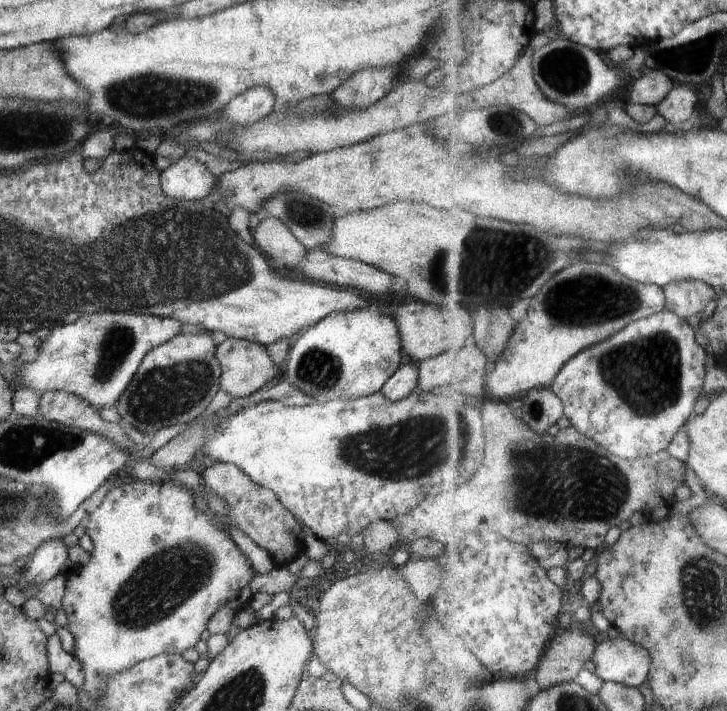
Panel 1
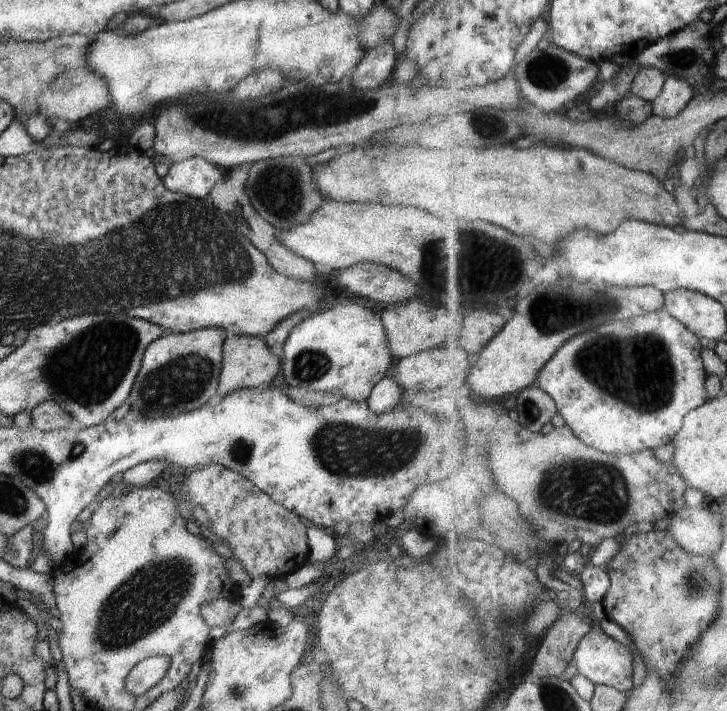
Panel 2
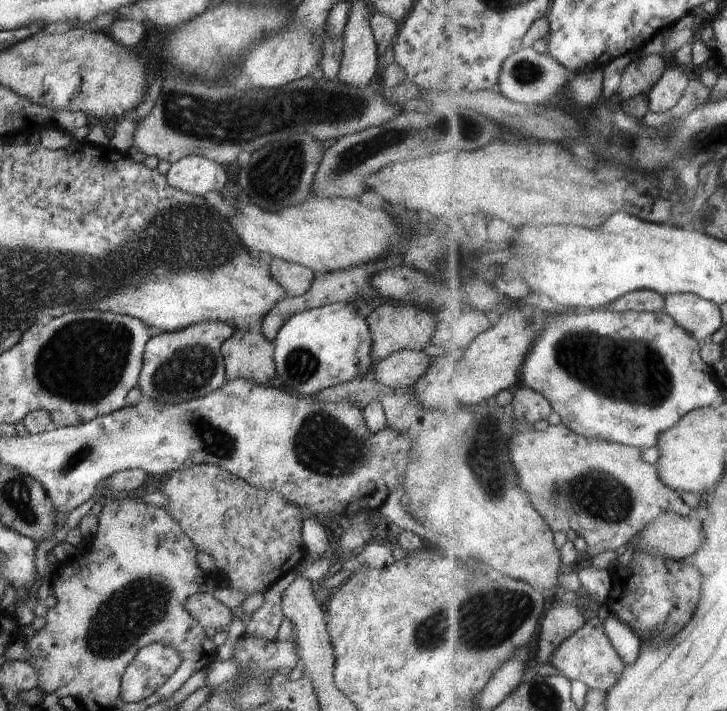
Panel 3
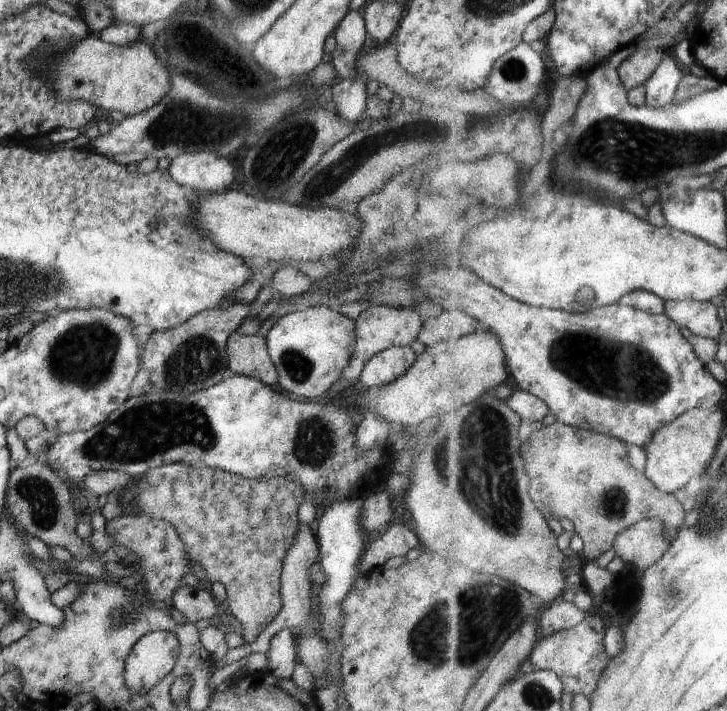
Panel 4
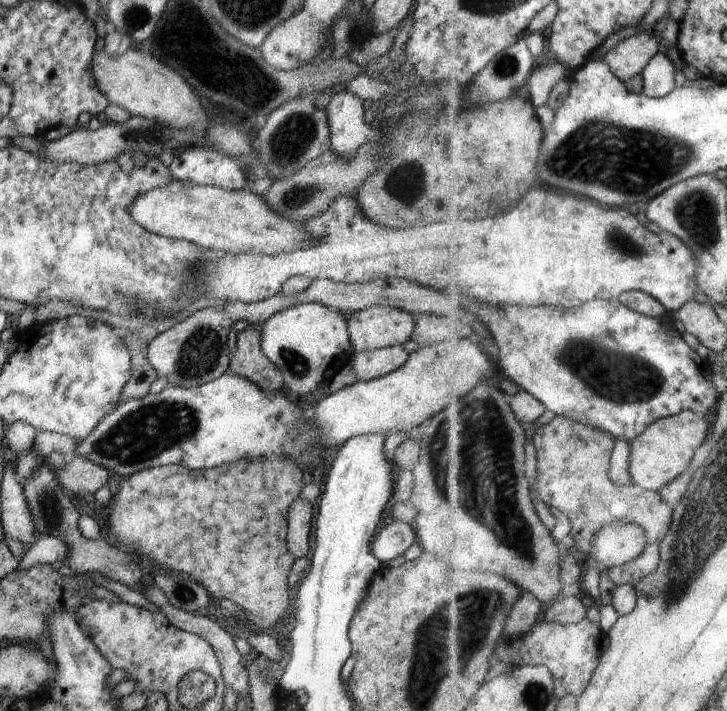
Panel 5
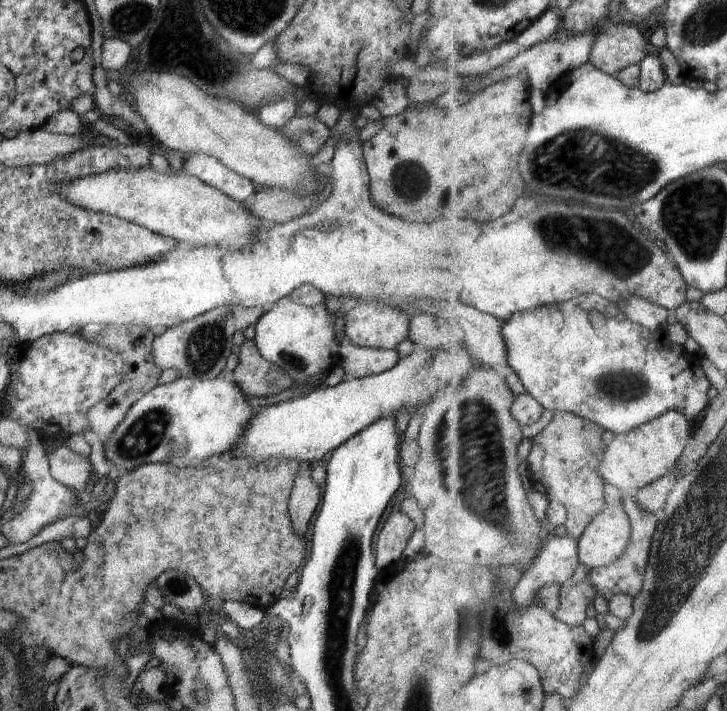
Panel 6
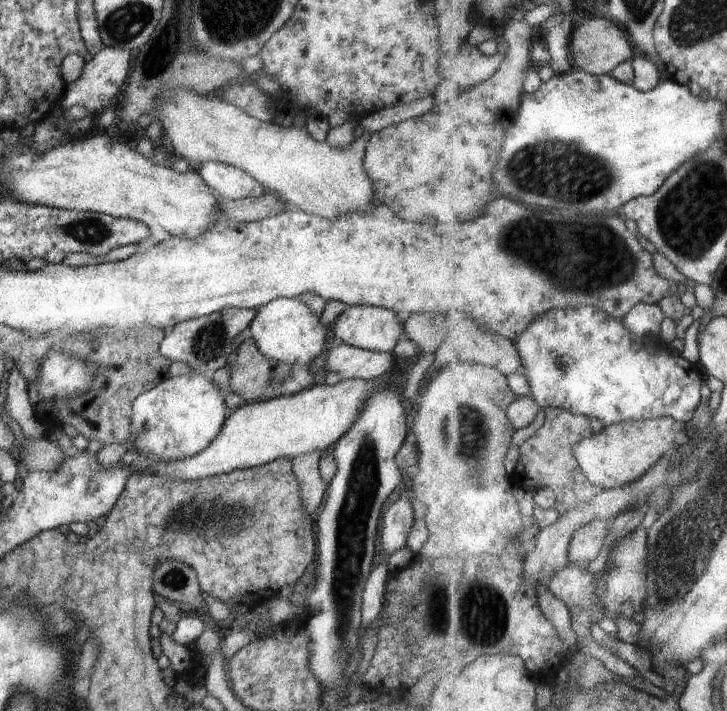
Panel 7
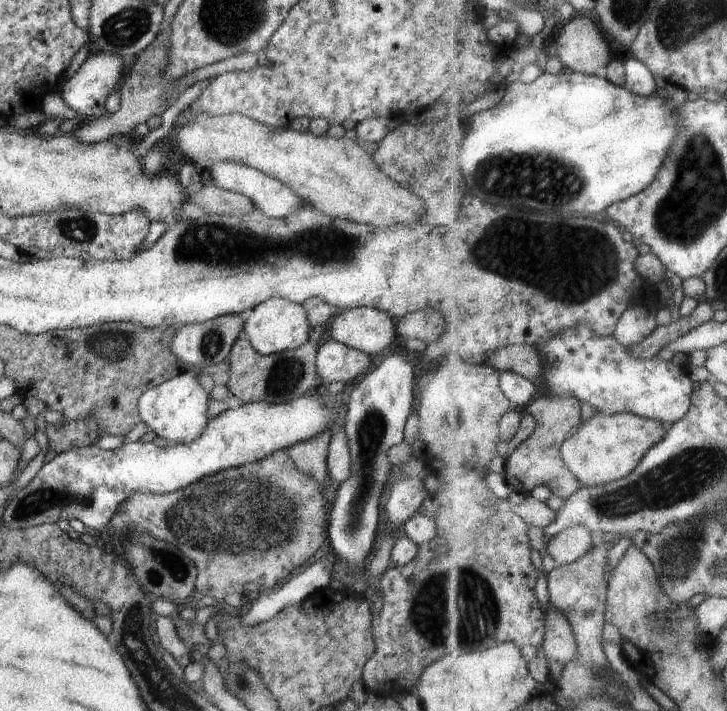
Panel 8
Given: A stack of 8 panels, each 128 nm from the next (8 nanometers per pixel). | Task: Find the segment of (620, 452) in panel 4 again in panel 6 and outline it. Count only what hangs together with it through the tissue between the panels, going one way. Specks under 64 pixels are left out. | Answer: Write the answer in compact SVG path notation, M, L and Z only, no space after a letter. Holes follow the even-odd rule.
M555 411L552 422L532 440L533 448L528 457L531 480L540 492L546 492L551 500L558 500L568 510L567 530L578 542L584 538L592 519L606 512L610 504L604 494L606 482L600 466L604 462L604 431L593 420L582 418L573 412ZM630 495L628 500L623 502L626 512L628 512L632 524L632 542L626 550L626 554L622 556L620 562L614 562L612 566L598 567L592 569L588 579L595 585L599 594L602 594L610 603L611 599L616 594L628 594L633 599L638 596L638 592L644 588L646 582L646 575L648 574L648 567L650 566L650 556L652 556L652 545L654 542L654 535L658 532L658 525L660 520L654 516L654 512L646 510L640 500L636 500L635 495Z

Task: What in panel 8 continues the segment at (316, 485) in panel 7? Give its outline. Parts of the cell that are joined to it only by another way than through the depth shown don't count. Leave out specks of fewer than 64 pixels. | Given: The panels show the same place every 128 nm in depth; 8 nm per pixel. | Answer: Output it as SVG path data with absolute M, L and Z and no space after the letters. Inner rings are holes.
M326 428L326 432L312 436L310 440L294 444L294 446L285 450L294 460L296 468L300 472L312 476L314 480L318 480L323 485L326 478L328 444L330 444L332 436L331 428Z

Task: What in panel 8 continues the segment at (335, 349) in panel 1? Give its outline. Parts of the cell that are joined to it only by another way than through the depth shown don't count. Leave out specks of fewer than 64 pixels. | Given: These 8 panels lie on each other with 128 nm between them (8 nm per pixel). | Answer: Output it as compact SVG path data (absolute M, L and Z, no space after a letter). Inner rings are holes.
M272 297L245 313L244 332L252 346L261 355L281 353L285 350L302 348L310 340L310 324L303 305L288 299Z

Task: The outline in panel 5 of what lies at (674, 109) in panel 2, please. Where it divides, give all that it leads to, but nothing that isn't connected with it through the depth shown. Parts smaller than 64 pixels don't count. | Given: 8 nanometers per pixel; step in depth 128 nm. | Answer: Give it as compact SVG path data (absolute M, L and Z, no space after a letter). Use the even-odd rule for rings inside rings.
M666 52L658 53L643 72L645 93L654 98L670 96L676 90L676 66Z

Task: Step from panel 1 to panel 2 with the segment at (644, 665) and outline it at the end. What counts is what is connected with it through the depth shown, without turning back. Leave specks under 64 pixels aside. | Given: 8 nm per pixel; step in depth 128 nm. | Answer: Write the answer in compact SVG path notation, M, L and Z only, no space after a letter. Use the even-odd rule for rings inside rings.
M593 621L593 629L578 646L578 652L574 656L575 666L578 671L597 685L610 685L618 690L630 693L635 688L634 652L632 648L620 644L616 638L612 638L600 625Z

